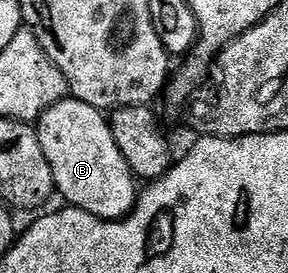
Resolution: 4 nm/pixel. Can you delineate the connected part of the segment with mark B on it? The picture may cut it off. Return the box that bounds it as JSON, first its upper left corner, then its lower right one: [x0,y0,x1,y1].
[35,96,138,222]

